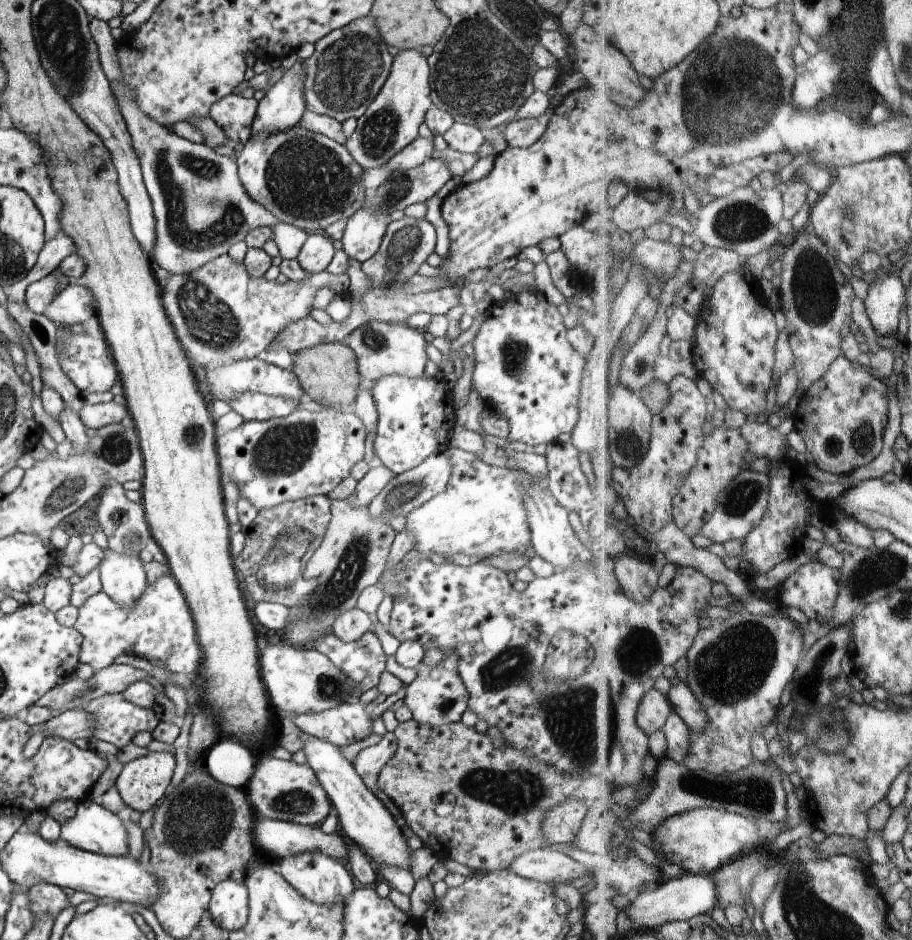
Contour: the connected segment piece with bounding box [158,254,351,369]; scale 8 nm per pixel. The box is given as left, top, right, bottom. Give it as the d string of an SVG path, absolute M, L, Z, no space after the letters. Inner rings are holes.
M226 254L207 262L195 271L171 275L158 273L158 285L161 291L161 301L167 312L171 325L179 338L184 354L192 367L219 368L234 361L253 359L260 352L268 349L273 338L291 322L310 314L313 309L314 295L321 287L328 286L337 294L344 295L351 287L350 277L347 273L330 274L327 270L312 273L302 282L287 281L280 284L277 281L269 281L266 277L253 277L248 275L243 264L233 262Z

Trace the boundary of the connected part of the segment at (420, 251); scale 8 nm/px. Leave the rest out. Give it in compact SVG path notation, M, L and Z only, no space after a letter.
M407 214L400 220L391 221L386 225L379 251L361 263L361 268L367 276L382 284L388 280L402 281L417 273L420 265L434 252L436 246L436 233L428 220L422 217L414 219Z

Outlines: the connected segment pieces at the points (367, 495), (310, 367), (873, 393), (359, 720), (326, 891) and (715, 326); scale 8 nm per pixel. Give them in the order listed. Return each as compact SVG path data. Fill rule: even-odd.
M377 462L373 463L367 474L358 481L355 491L346 500L354 507L367 507L394 476L388 467L381 467Z
M322 343L309 349L302 349L292 356L295 362L292 370L299 378L306 399L315 400L324 407L337 411L350 411L363 380L359 376L357 358L352 348L341 343Z
M844 355L836 360L831 371L804 396L799 410L796 429L804 435L813 463L831 473L850 475L856 468L874 462L886 444L891 391L888 381L867 372L856 360Z
M351 701L321 713L291 716L306 734L340 748L360 742L372 734L372 718L363 704Z
M300 853L274 863L278 872L305 898L319 905L345 903L355 891L352 874L338 859L322 853Z
M748 265L743 266L742 270L725 274L714 294L705 298L702 304L693 357L702 376L724 396L731 407L760 418L764 418L768 392L776 382L776 344L782 336L776 320L777 309L772 308L772 300L768 298Z

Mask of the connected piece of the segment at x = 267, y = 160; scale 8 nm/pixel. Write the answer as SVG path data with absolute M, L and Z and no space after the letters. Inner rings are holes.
M297 124L281 133L263 133L250 136L244 148L235 157L238 165L238 176L246 194L258 204L274 213L282 223L288 223L309 234L322 232L326 226L340 219L348 220L358 209L365 189L360 184L362 168L352 158L344 145L320 133L315 133Z

